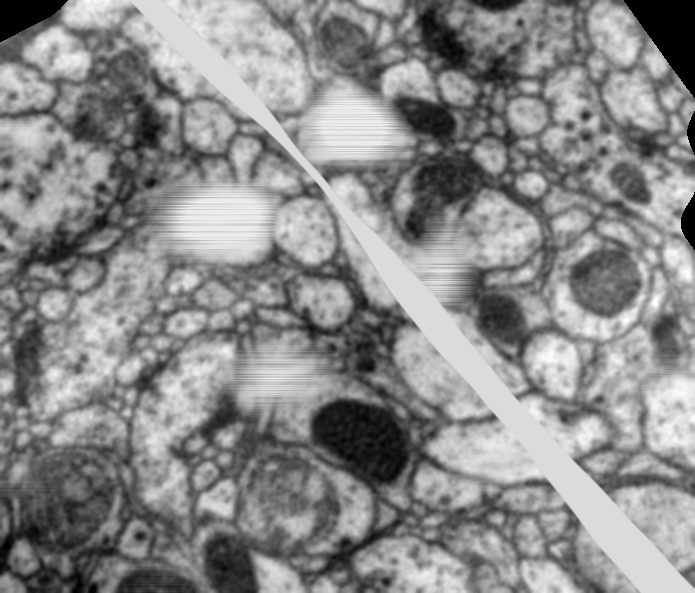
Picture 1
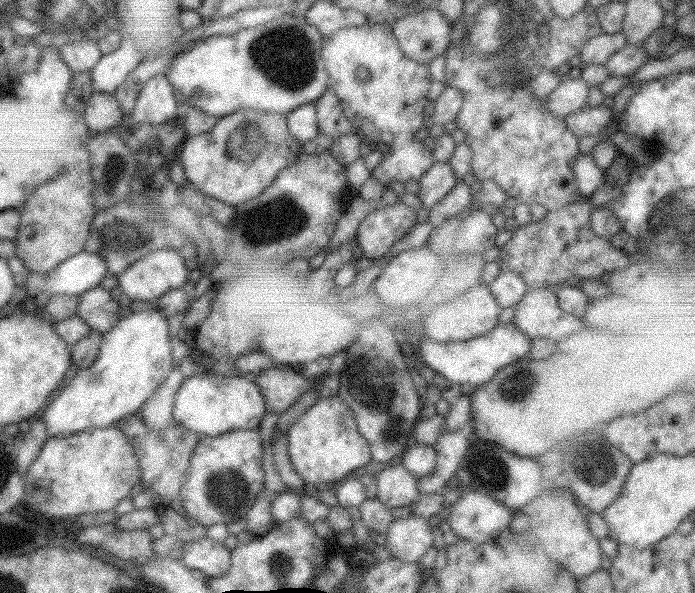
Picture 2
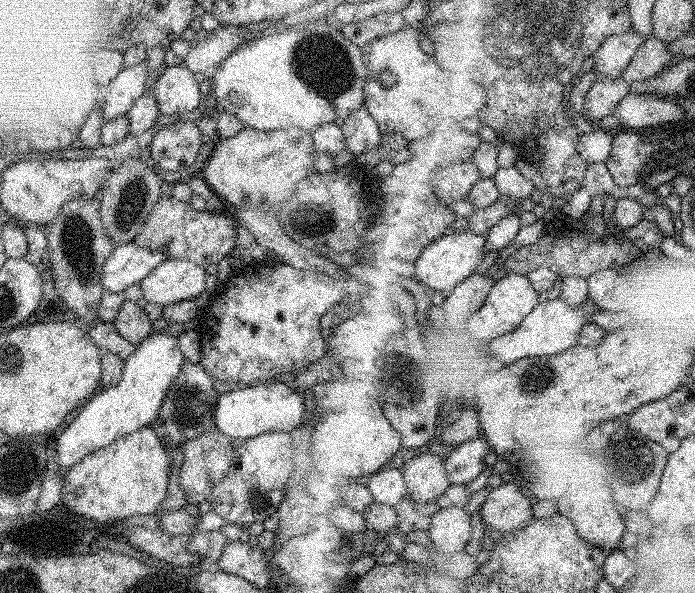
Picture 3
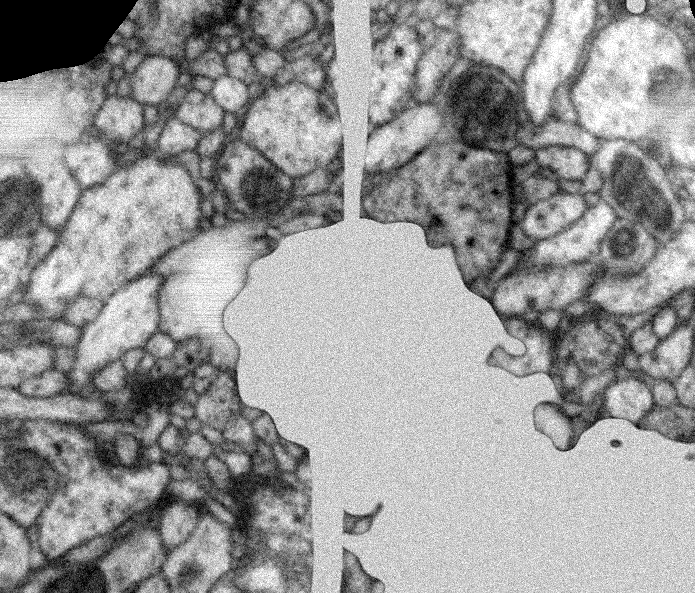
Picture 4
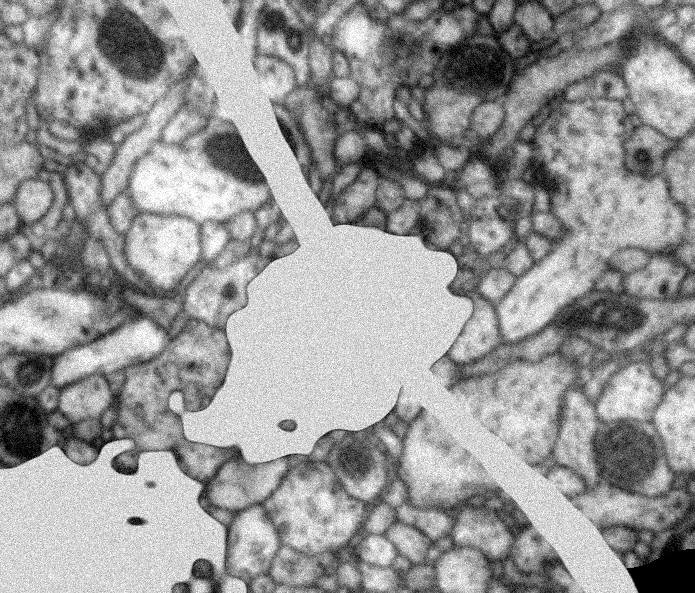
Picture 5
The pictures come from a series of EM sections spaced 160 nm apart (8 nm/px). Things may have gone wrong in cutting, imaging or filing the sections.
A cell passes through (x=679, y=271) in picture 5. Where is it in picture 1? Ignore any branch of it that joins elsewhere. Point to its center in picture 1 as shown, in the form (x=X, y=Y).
(x=209, y=125)

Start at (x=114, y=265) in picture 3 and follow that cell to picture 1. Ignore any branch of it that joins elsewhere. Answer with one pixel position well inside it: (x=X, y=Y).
(x=546, y=577)

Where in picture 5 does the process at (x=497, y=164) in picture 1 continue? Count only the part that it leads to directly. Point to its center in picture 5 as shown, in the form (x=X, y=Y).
(x=407, y=541)

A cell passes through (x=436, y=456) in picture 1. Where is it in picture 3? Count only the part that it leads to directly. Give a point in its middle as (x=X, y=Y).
(x=150, y=375)

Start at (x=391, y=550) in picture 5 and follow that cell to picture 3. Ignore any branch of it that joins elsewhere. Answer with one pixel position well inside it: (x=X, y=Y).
(x=388, y=487)

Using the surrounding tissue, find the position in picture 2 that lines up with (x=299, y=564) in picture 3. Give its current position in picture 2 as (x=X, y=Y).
(x=269, y=562)

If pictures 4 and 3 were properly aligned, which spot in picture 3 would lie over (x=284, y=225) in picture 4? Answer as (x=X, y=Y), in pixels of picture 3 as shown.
(x=393, y=352)

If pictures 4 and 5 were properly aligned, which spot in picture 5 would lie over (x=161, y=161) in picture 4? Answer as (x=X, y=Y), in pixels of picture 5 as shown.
(x=444, y=487)

